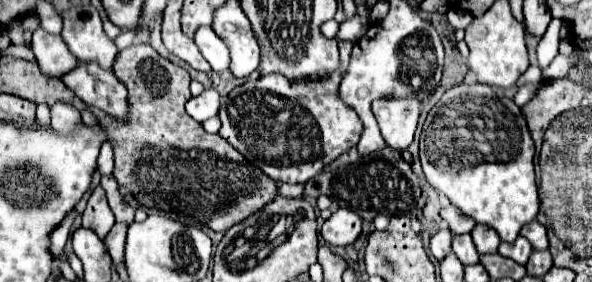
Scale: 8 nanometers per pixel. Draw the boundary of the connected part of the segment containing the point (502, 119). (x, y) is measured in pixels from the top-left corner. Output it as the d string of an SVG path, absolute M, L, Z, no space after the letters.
M456 85L442 95L442 99L430 109L422 135L420 135L420 161L426 181L444 193L452 205L476 223L490 225L502 241L514 241L522 225L536 219L540 209L536 179L534 179L534 141L528 133L524 115L514 101L508 99L508 107L500 101L494 87L488 85Z

